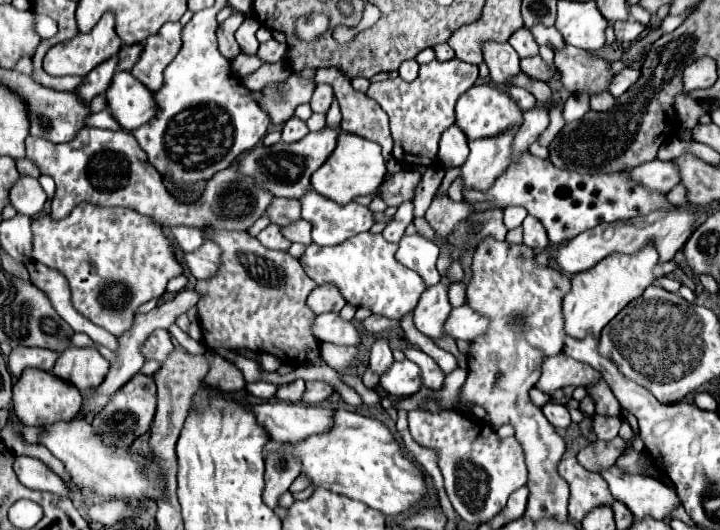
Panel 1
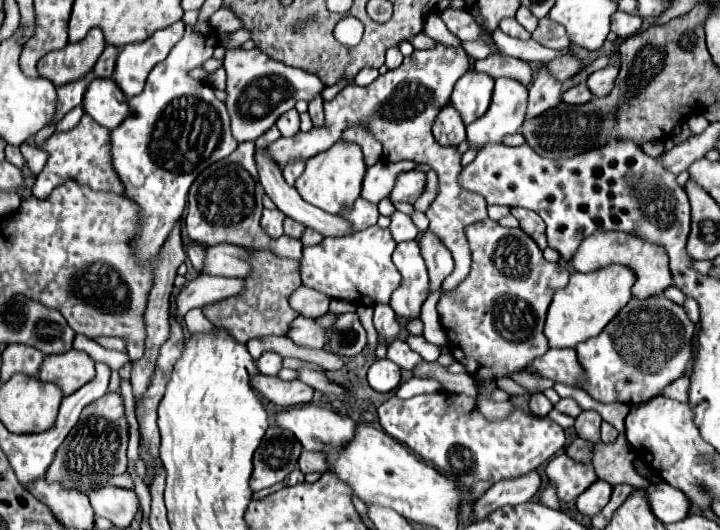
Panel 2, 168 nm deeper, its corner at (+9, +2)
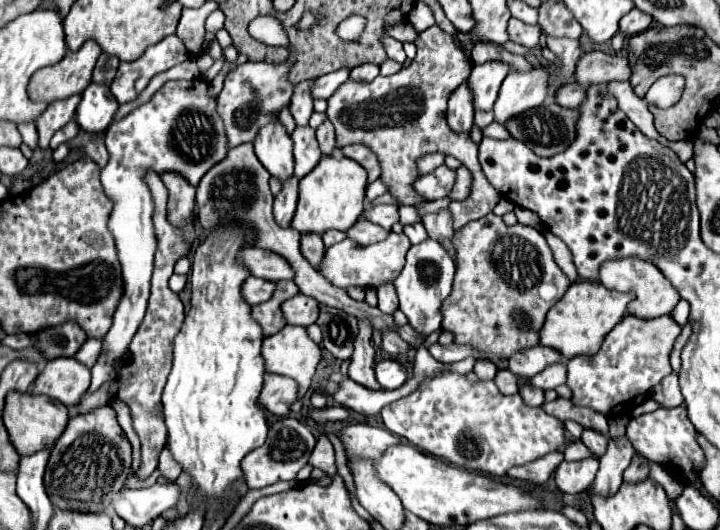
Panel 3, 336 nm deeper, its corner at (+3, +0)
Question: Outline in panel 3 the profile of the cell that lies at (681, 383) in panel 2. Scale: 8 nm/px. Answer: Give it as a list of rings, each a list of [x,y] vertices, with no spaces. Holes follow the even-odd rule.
[[[670,374],[660,386],[656,386],[656,388],[652,390],[652,398],[654,398],[660,406],[666,406],[666,408],[674,408],[674,406],[678,406],[678,404],[684,404],[678,376],[676,376],[676,374]]]

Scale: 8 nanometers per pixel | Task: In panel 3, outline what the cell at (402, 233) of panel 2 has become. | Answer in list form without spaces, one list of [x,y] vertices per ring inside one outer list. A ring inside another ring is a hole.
[[[416,222],[416,224],[410,224],[410,226],[404,226],[404,234],[410,238],[412,244],[420,244],[422,240],[428,238],[422,222]]]

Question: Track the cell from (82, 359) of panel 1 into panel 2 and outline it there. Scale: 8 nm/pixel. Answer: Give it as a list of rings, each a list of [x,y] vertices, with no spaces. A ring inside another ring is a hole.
[[[68,350],[64,354],[46,356],[38,378],[42,382],[56,384],[64,396],[76,392],[76,388],[82,388],[88,380],[94,376],[94,360],[90,356],[84,356],[84,352]]]

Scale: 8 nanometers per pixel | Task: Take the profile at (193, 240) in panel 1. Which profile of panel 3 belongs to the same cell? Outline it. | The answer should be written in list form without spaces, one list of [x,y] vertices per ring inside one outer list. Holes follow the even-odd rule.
[[[216,228],[194,250],[192,270],[188,274],[192,284],[192,308],[174,340],[174,366],[162,394],[164,422],[168,428],[168,450],[182,470],[192,478],[196,492],[190,500],[190,506],[202,506],[206,514],[226,514],[226,506],[238,502],[240,492],[234,490],[234,484],[244,476],[240,462],[250,450],[262,446],[268,436],[268,422],[264,416],[266,412],[258,406],[262,378],[266,374],[264,358],[260,354],[262,328],[252,320],[250,306],[242,300],[240,294],[240,286],[250,274],[236,262],[236,254],[244,242],[246,236],[240,228]]]

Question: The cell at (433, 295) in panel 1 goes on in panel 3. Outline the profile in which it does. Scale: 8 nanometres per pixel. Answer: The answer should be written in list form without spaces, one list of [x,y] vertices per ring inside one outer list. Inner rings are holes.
[[[442,210],[438,214],[428,214],[422,218],[422,224],[426,226],[426,232],[432,240],[448,240],[452,242],[454,228],[452,228],[452,216],[448,210]]]

